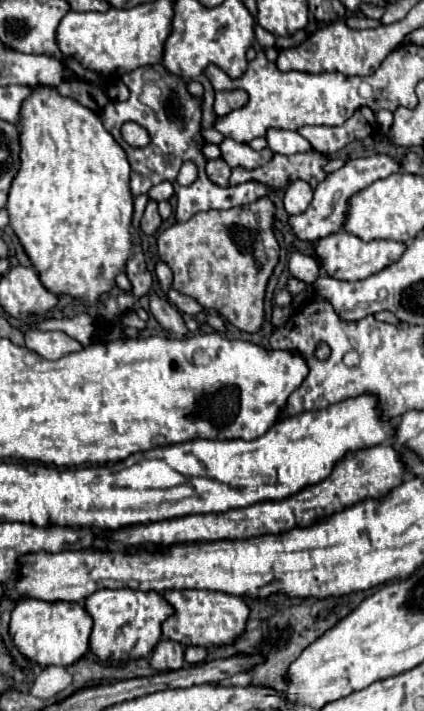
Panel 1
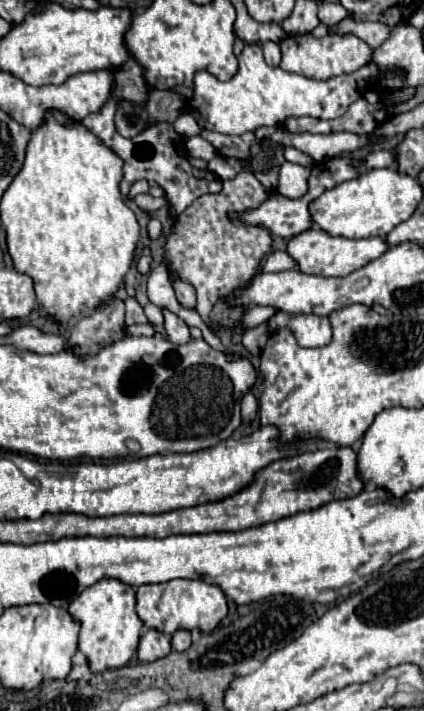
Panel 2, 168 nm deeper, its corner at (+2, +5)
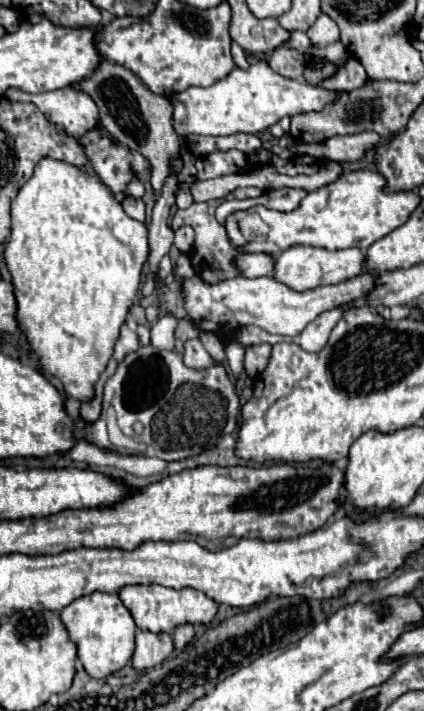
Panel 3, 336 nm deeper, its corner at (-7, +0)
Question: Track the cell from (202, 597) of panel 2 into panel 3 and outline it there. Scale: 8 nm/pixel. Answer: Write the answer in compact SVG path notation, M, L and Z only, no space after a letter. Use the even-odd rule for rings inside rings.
M126 585L118 591L124 607L130 611L138 629L152 633L172 633L176 625L184 623L204 623L208 625L216 615L216 603L208 599L202 591L192 589L170 589L162 585Z

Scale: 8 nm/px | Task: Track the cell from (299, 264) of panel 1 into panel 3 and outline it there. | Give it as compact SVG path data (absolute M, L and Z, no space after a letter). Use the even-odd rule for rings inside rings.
M240 253L234 257L234 265L244 277L262 277L262 275L272 275L274 259L264 253Z

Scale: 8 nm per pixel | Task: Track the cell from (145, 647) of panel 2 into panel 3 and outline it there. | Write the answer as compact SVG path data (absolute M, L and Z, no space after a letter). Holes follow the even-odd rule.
M136 633L136 649L130 659L134 669L148 669L162 663L174 651L174 643L170 633Z

